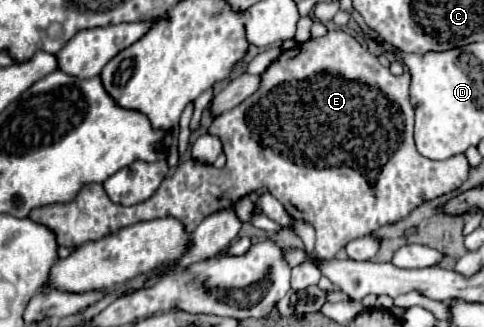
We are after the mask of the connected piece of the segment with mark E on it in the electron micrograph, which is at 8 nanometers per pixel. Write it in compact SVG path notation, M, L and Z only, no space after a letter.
M340 29L328 31L324 37L298 43L284 51L260 75L258 91L254 91L234 109L214 117L208 131L222 141L222 149L226 153L226 165L222 169L188 159L178 165L172 177L162 181L150 199L138 205L124 207L112 203L102 183L94 183L86 185L72 203L38 207L32 209L28 217L34 223L48 227L56 235L56 243L60 247L78 247L86 241L96 241L98 237L114 233L120 227L162 217L174 217L182 221L184 229L190 233L204 217L220 209L228 209L228 205L234 205L252 191L266 187L294 219L306 221L314 227L316 255L322 259L334 259L334 255L352 239L368 235L386 223L394 223L406 217L418 205L458 189L468 177L468 159L464 155L434 161L422 157L416 151L412 139L414 109L410 105L408 87L408 71L396 77L390 73L390 69L380 65L378 57L364 49L350 33Z

